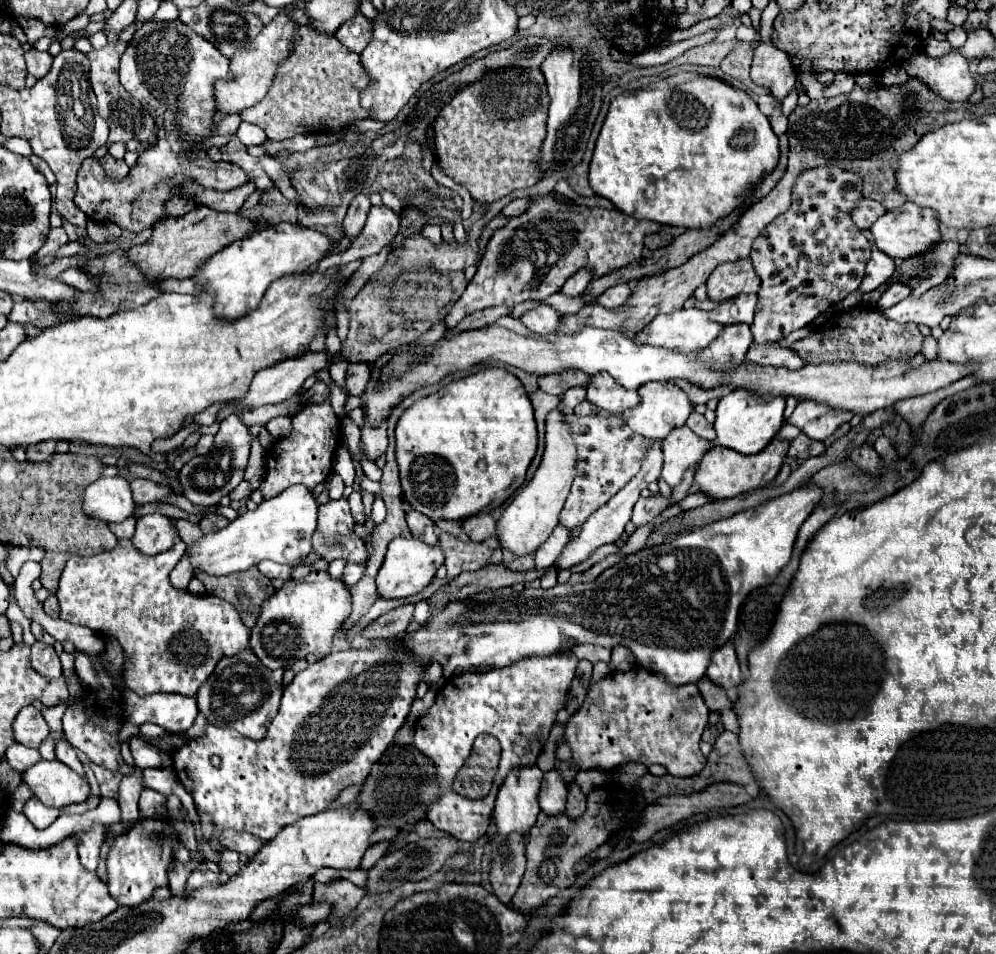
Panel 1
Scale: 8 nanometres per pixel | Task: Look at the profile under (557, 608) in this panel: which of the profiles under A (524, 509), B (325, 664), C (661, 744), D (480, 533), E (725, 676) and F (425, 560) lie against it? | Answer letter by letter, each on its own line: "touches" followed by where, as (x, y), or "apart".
A: apart
B: touches (415, 650)
C: touches (667, 682)
D: apart
E: touches (711, 656)
F: apart

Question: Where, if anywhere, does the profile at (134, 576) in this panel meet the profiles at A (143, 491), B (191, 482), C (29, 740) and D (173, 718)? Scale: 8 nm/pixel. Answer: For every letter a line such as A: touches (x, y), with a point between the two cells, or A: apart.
A: apart
B: apart
C: apart
D: touches (157, 692)

